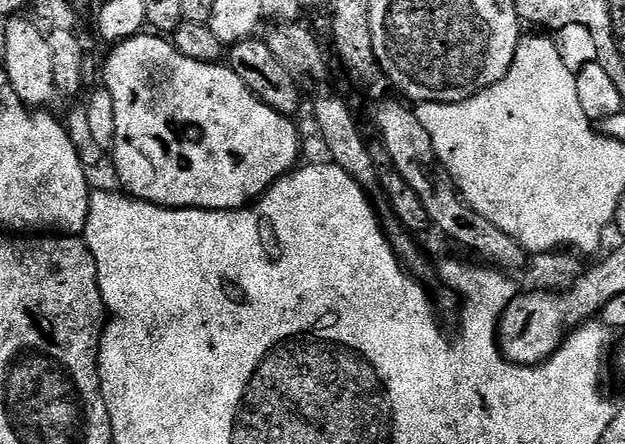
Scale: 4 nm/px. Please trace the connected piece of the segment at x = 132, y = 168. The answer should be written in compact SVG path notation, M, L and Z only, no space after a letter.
M141 33L133 39L124 39L109 50L112 52L104 63L103 86L110 93L110 97L114 97L114 145L110 159L116 162L116 175L121 183L119 186L133 199L141 199L159 207L193 207L199 211L239 211L241 207L259 199L268 188L297 166L300 135L296 132L291 118L278 114L257 95L250 93L250 89L242 85L242 77L238 77L238 73L234 73L227 65L190 61L182 57L182 53L178 53L175 42L168 40L167 43L164 39L167 38L156 33Z

